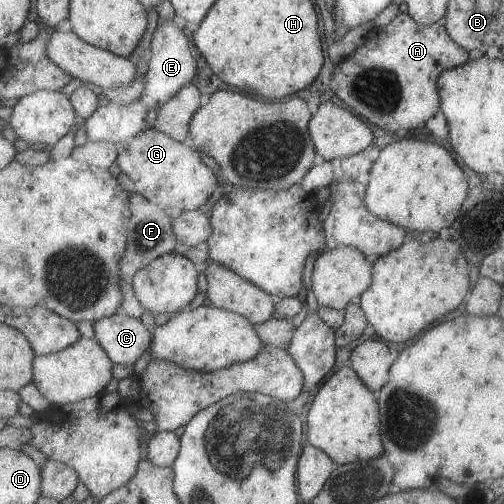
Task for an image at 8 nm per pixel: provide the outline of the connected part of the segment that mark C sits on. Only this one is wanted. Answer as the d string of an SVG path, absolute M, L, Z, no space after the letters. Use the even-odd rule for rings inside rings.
M121 311L95 321L94 327L114 364L135 364L154 340L143 320Z

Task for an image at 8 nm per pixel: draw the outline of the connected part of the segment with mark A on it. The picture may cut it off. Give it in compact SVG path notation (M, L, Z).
M399 13L379 32L371 32L366 43L352 54L335 64L331 75L331 90L354 113L387 132L398 132L401 128L420 128L442 111L442 98L438 91L438 80L446 70L463 66L470 60L470 51L451 38L444 22L430 25L419 24L410 13Z

